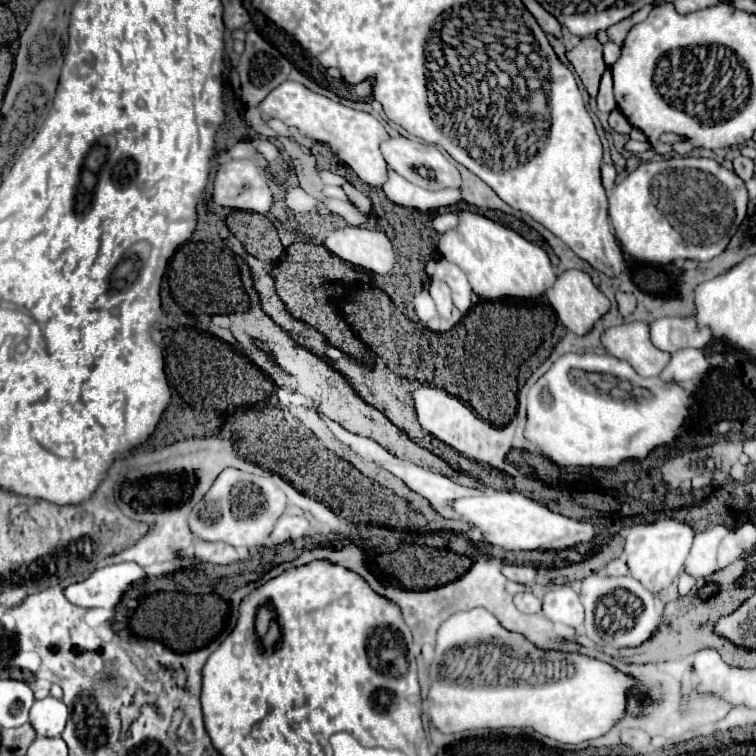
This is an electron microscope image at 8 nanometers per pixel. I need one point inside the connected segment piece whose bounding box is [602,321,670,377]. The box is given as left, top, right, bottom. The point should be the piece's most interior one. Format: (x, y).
(631, 342)

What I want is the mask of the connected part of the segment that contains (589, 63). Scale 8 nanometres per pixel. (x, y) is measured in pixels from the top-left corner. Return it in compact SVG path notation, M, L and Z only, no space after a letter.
M584 37L580 41L580 47L566 51L566 57L574 65L588 95L596 97L600 77L606 71L606 63L602 59L602 43L596 37Z

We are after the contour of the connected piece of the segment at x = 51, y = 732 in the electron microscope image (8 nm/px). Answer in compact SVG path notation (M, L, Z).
M54 697L40 699L30 709L30 723L38 737L58 737L64 731L68 707Z

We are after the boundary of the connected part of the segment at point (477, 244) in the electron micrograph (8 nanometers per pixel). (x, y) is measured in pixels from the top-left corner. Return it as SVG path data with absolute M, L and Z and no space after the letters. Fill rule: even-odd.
M462 211L456 231L448 231L440 237L440 253L456 263L468 277L474 293L480 299L486 297L542 297L550 285L554 285L554 267L548 253L538 245L526 241L512 229L502 227L482 215Z

